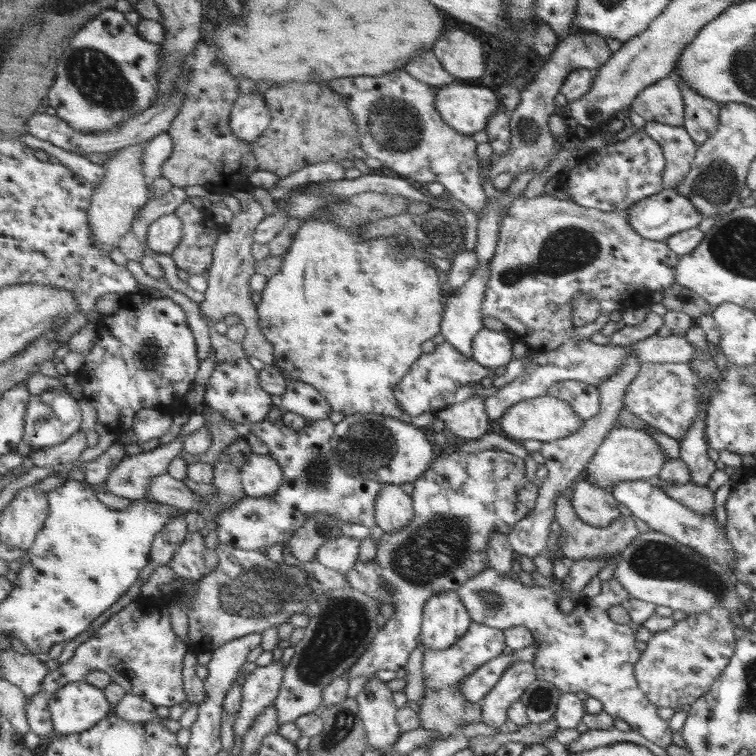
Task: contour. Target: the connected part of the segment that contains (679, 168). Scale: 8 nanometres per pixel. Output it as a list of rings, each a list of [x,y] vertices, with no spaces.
[[[645,122],[643,132],[649,134],[661,148],[665,168],[661,174],[663,190],[675,190],[685,174],[691,170],[691,162],[697,152],[697,144],[689,138],[683,126],[667,126],[659,122]]]

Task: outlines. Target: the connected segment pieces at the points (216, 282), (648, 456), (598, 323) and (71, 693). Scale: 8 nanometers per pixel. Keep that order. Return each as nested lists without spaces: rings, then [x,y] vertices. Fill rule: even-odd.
[[[237,192],[233,196],[243,202],[245,212],[235,216],[235,220],[225,228],[219,242],[215,244],[215,262],[213,262],[211,270],[207,272],[209,290],[205,292],[205,302],[199,306],[201,306],[201,312],[205,316],[209,316],[215,324],[229,314],[239,314],[241,322],[247,326],[247,338],[243,342],[247,358],[255,356],[259,360],[265,360],[269,366],[269,364],[275,364],[275,344],[267,338],[265,330],[261,328],[261,324],[263,324],[261,314],[259,314],[259,308],[253,304],[253,298],[251,298],[253,292],[249,288],[249,280],[255,274],[255,270],[253,270],[255,260],[251,258],[253,244],[255,244],[255,232],[257,232],[259,224],[263,222],[263,218],[267,218],[267,214],[265,214],[263,206],[253,198],[253,192]]]
[[[613,428],[607,436],[605,442],[597,448],[593,458],[589,460],[583,476],[589,482],[595,482],[599,490],[607,490],[609,484],[615,482],[625,482],[625,480],[643,480],[643,482],[653,482],[663,464],[667,462],[665,452],[659,448],[659,444],[643,430],[633,430],[633,428]]]
[[[517,194],[517,196],[513,196],[511,204],[503,204],[501,210],[503,210],[503,216],[501,216],[501,224],[499,224],[499,244],[497,244],[497,252],[495,252],[491,264],[489,264],[491,280],[487,282],[487,288],[485,288],[485,300],[483,300],[481,312],[483,312],[483,316],[497,318],[505,326],[509,326],[511,332],[517,338],[519,348],[529,348],[533,352],[537,352],[537,350],[539,352],[551,352],[551,350],[559,348],[569,336],[579,336],[579,338],[589,340],[591,334],[599,332],[609,322],[609,318],[607,318],[609,312],[615,312],[615,310],[621,312],[625,308],[643,308],[645,304],[651,304],[651,294],[653,292],[663,292],[665,288],[671,288],[675,284],[675,266],[677,266],[679,256],[665,244],[665,240],[645,240],[645,238],[641,238],[629,224],[629,208],[603,212],[603,210],[591,210],[591,208],[585,208],[585,206],[579,206],[579,204],[573,204],[573,202],[563,202],[563,200],[557,200],[557,198],[549,198],[545,194],[541,194],[537,198],[525,198],[525,196]],[[577,296],[591,296],[599,304],[599,316],[591,324],[585,324],[585,326],[579,326],[579,328],[575,328],[573,322],[571,322],[573,300]]]
[[[85,680],[67,684],[49,696],[49,710],[59,734],[83,734],[113,714],[115,706],[101,688]]]

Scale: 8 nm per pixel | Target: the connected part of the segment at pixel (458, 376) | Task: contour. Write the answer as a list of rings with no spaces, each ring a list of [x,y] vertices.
[[[447,340],[439,346],[435,346],[435,352],[423,354],[419,358],[419,362],[415,362],[415,366],[411,368],[411,372],[407,374],[407,378],[403,378],[403,382],[399,382],[397,386],[397,400],[399,406],[413,418],[431,418],[433,414],[453,408],[455,400],[453,394],[457,392],[459,386],[469,386],[469,384],[487,384],[489,376],[493,372],[485,366],[481,366],[477,360],[467,358],[465,354],[461,354],[455,346],[451,346]]]

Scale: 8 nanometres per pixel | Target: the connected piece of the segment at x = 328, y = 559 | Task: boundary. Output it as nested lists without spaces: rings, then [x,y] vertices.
[[[349,536],[331,538],[329,542],[325,542],[325,546],[321,546],[317,554],[317,562],[323,568],[341,574],[347,580],[347,576],[351,576],[351,570],[355,570],[355,566],[361,564],[359,562],[359,540],[349,538]]]

